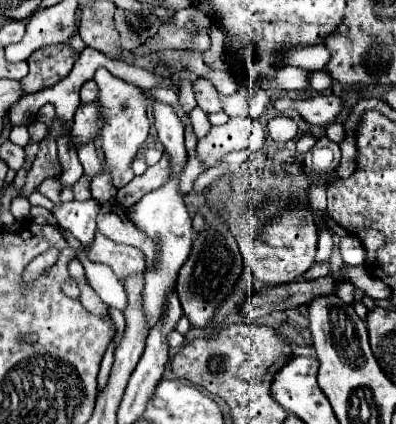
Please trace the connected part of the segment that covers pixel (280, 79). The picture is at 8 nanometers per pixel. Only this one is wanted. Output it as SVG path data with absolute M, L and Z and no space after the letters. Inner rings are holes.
M283 67L275 71L275 77L259 79L259 87L269 93L269 99L275 99L289 91L307 87L307 73L297 67Z

